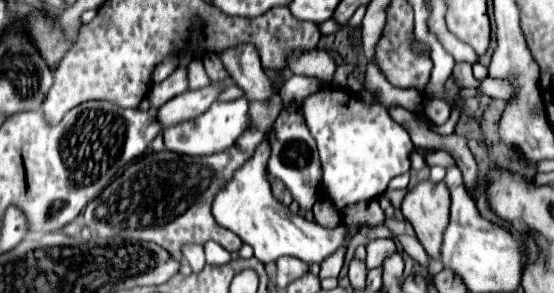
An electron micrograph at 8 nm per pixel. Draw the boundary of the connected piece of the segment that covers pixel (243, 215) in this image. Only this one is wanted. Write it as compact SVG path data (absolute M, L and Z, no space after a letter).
M263 140L257 146L255 156L251 156L215 196L213 216L217 224L235 232L245 244L251 244L255 250L255 258L263 260L263 264L275 262L281 256L295 256L295 258L301 258L303 262L319 264L329 254L333 254L339 248L339 244L343 244L345 226L339 226L335 230L321 228L315 222L305 220L303 216L291 214L287 206L275 200L267 180L269 154L271 154L269 142Z

